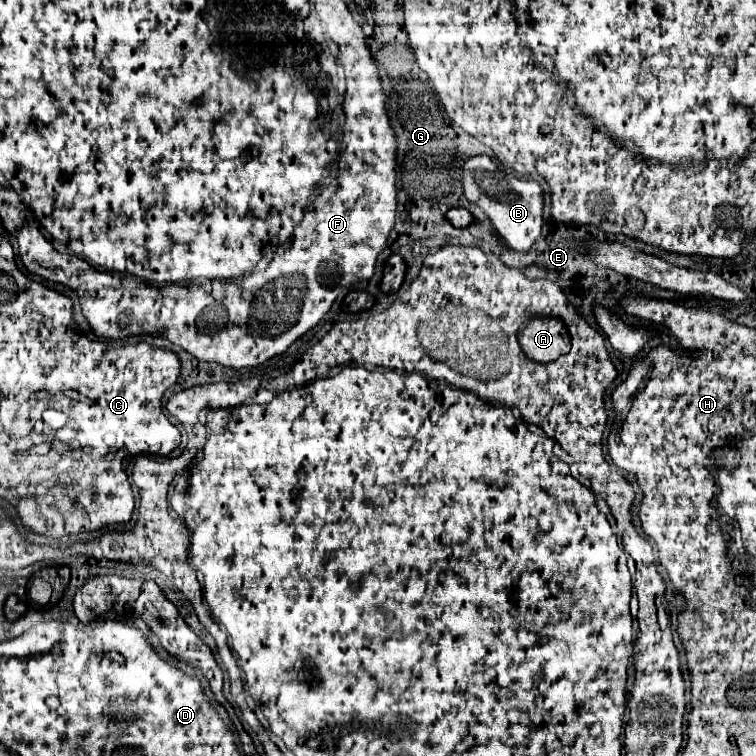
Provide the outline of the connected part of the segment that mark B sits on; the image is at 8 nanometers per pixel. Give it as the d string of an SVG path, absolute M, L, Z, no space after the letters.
M475 155L461 163L461 183L467 201L481 207L489 217L491 225L505 239L505 243L515 251L529 251L535 239L541 235L543 225L543 189L535 181L521 181L503 171L501 165L491 161L487 155Z

